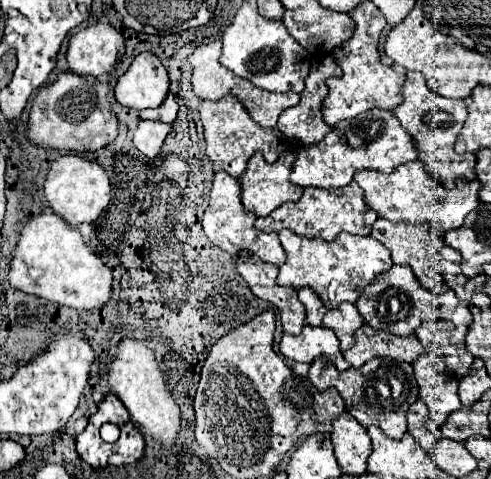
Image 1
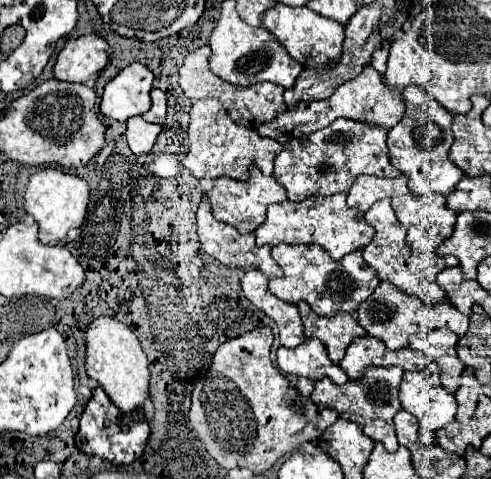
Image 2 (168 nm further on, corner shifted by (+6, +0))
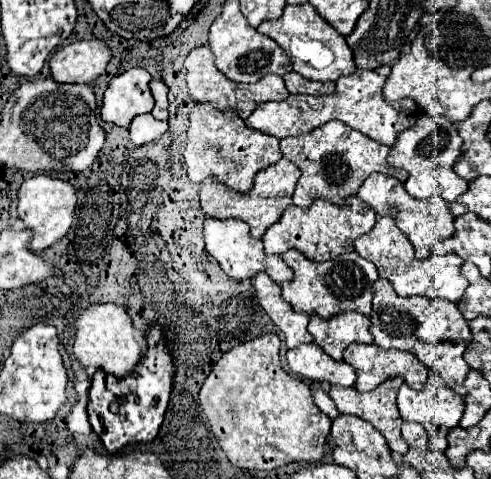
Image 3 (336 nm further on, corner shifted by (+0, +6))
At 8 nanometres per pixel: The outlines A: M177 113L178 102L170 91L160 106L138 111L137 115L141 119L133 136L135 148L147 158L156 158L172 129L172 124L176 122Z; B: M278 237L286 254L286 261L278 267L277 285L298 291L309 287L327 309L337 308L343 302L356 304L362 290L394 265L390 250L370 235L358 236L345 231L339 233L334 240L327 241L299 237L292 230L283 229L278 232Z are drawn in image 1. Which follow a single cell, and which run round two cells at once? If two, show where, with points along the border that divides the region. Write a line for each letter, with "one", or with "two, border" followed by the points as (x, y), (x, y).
A: two, border (141, 119), (158, 120), (171, 125)
B: one

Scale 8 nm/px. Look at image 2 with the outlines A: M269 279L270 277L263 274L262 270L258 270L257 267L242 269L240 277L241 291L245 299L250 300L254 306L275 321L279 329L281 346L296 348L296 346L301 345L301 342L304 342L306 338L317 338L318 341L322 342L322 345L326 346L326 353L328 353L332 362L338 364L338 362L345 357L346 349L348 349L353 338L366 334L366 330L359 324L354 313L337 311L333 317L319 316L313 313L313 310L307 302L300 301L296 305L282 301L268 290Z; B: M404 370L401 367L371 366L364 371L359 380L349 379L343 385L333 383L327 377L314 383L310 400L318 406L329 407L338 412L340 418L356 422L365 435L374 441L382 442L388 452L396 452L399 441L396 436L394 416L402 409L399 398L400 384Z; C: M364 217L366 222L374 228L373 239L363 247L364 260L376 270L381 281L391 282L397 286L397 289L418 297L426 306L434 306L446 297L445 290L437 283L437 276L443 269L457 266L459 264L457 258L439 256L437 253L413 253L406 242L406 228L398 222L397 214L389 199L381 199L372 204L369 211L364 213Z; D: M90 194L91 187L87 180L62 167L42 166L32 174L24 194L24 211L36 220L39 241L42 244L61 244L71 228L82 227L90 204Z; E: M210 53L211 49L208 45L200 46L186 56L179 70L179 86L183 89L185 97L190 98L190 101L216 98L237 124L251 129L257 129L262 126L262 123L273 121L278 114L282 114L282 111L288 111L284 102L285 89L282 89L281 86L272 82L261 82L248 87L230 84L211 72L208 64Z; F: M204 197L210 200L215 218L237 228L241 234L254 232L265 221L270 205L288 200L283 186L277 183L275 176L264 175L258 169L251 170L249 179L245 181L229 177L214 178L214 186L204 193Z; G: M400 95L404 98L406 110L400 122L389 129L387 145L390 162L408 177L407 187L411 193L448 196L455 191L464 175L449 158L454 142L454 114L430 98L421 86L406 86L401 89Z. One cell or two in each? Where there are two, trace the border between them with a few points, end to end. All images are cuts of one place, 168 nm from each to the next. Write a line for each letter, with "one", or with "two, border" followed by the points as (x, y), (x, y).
A: two, border (297, 305), (303, 326), (303, 334), (306, 337)
B: one
C: one
D: one
E: one
F: one
G: one

